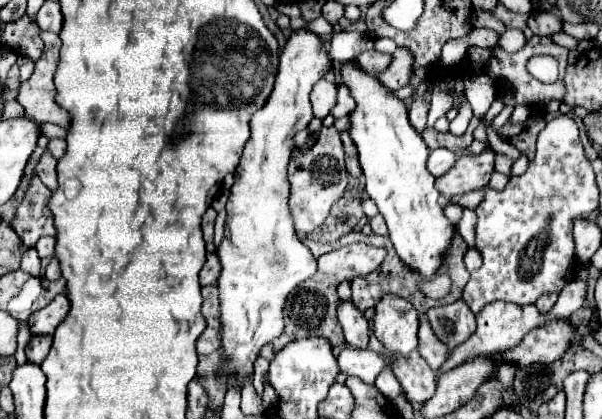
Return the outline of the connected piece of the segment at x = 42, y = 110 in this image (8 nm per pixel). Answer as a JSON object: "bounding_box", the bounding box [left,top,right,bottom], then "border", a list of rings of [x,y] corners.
{"bounding_box":[17,33,71,127],"border":[[[41,33],[45,41],[45,51],[41,59],[35,63],[33,75],[21,83],[17,101],[23,105],[27,117],[39,123],[57,123],[61,127],[69,127],[71,115],[55,101],[57,89],[53,85],[53,75],[59,65],[59,51],[61,51],[61,39],[55,33]]]}

